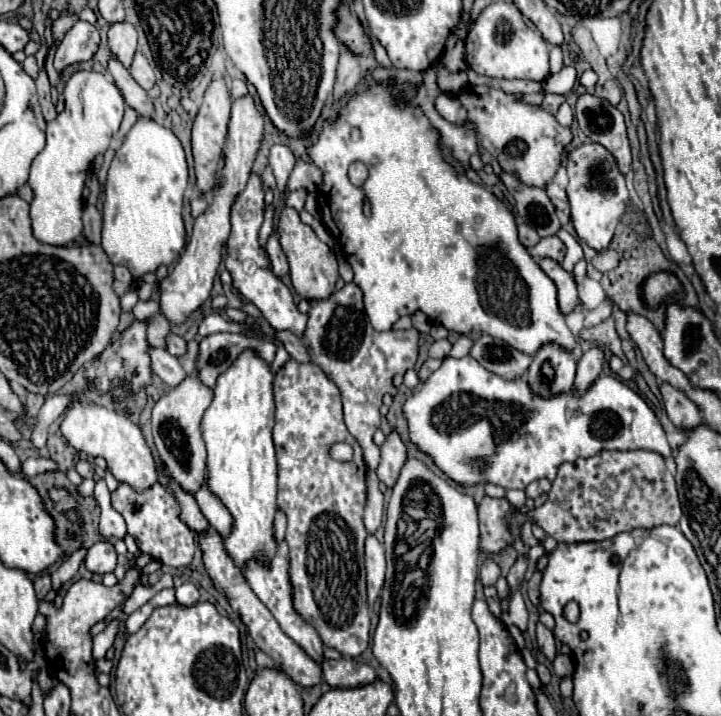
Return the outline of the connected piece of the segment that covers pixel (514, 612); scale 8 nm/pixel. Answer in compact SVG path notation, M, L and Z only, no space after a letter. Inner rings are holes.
M511 596L508 612L501 615L501 620L506 626L515 625L522 632L528 627L528 611L523 596Z

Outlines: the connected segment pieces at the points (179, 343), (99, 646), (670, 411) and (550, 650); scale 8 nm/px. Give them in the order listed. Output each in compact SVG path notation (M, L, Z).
M171 333L171 335L167 337L167 351L169 351L171 355L175 355L175 357L183 357L183 355L187 353L187 341L185 341L183 337Z
M113 621L111 625L107 625L105 631L101 631L99 635L93 637L93 659L95 661L101 659L101 657L105 657L107 649L113 645L113 639L115 639L117 633L119 633L119 625Z
M661 383L661 393L665 399L667 415L677 429L691 431L703 423L695 403L691 403L691 399L687 399L679 389L671 387L669 383Z
M537 623L537 645L539 645L539 649L541 649L541 653L549 659L549 661L553 661L555 659L555 637L553 637L553 633L543 625L543 623Z

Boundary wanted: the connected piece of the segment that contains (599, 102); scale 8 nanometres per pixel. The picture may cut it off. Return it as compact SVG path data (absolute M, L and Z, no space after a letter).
M581 93L575 105L577 123L579 129L595 143L601 143L605 149L609 149L623 173L631 167L631 147L627 139L627 127L623 113L611 105L607 99L593 95L593 93Z

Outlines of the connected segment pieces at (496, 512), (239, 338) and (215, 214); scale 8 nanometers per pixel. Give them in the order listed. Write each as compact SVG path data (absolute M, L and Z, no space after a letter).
M483 497L479 505L479 525L481 525L481 549L485 553L499 553L511 543L511 533L507 529L505 517L511 511L507 499Z
M215 333L205 337L199 343L199 357L197 357L197 369L199 377L207 387L215 387L217 377L229 369L229 365L245 351L253 349L263 361L269 365L273 363L275 357L275 343L263 341L257 337L247 337L247 335L237 335L237 333Z
M249 95L235 99L233 107L231 107L227 143L223 147L223 167L217 171L215 187L211 189L211 203L205 209L205 213L201 213L195 219L193 235L191 235L181 259L177 261L173 273L159 283L159 291L161 291L161 303L159 305L161 305L161 313L165 315L165 319L169 323L175 323L175 325L183 323L211 295L213 281L217 277L217 269L221 263L223 245L225 245L229 231L231 231L229 211L231 211L231 205L235 203L237 195L247 185L247 179L251 175L251 165L253 165L257 149L261 145L261 137L263 137L263 115L257 111L255 101Z

